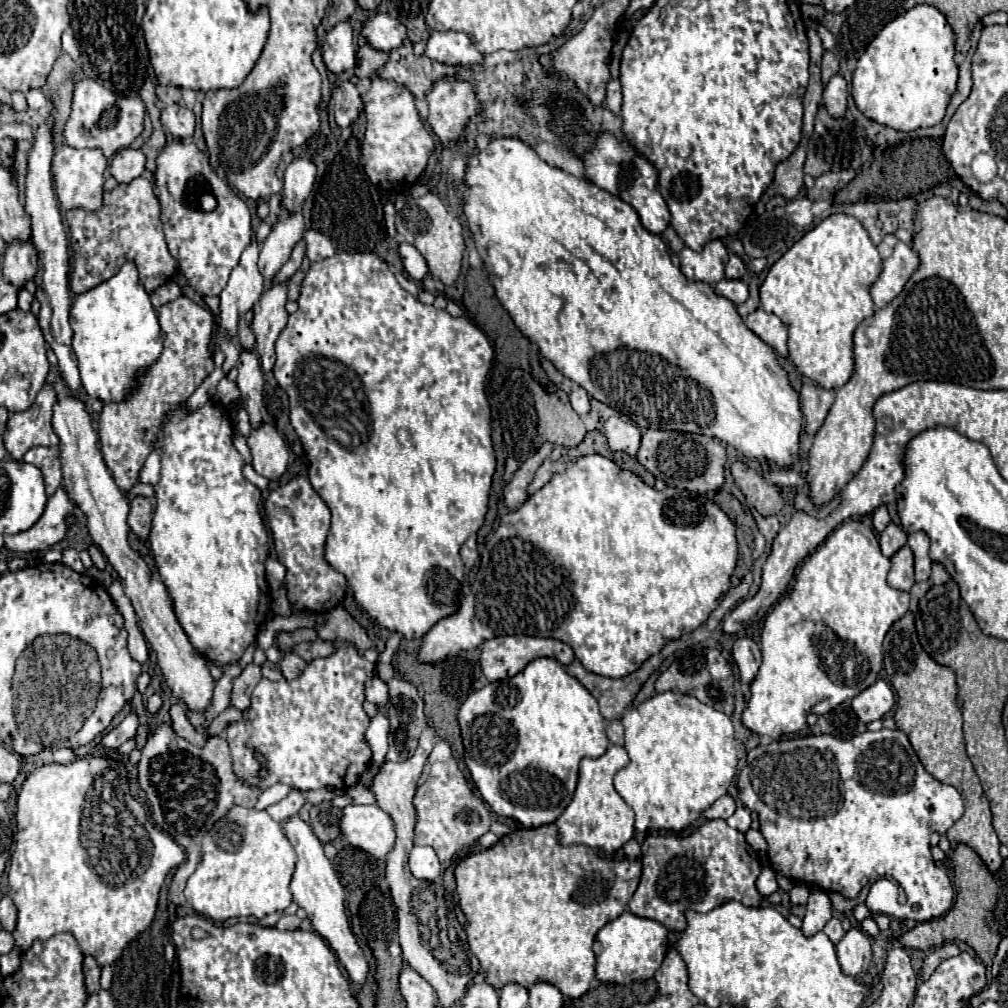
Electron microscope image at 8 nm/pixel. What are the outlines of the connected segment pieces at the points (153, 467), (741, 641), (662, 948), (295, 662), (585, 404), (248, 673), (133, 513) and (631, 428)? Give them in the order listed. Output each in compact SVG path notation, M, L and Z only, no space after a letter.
M154 450L144 462L140 476L138 476L138 482L154 486L158 482L158 474L160 474L160 458L158 458L158 450Z
M742 636L734 642L732 656L734 656L734 662L740 668L742 682L750 684L754 680L754 674L758 672L758 668L762 664L762 652L760 652L758 644L750 636Z
M624 910L616 920L608 922L594 940L596 978L600 982L628 984L632 980L648 980L662 966L668 948L668 928L656 920L642 918Z
M286 652L282 656L282 660L280 660L280 670L282 670L282 674L284 674L286 680L296 678L304 670L304 666L306 666L306 662L300 656L296 656L294 652Z
M574 384L574 390L570 392L570 402L572 402L572 408L574 408L580 416L584 416L584 414L590 412L588 392L586 392L582 386L578 386L578 384Z
M250 664L238 678L234 678L232 690L230 690L232 706L236 706L242 712L246 710L246 706L250 706L250 694L258 684L258 678L262 678L262 674L260 674L260 668L254 664Z
M138 496L130 500L130 514L128 514L128 526L138 536L140 542L146 542L150 528L152 528L152 504Z
M618 416L608 418L602 432L608 438L608 446L612 450L622 450L630 456L636 456L642 442L642 432L634 422L618 418Z

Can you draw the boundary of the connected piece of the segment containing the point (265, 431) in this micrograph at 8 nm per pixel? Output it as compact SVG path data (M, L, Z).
M266 422L262 430L252 430L248 436L252 450L252 466L264 478L278 482L288 466L288 448L272 422Z

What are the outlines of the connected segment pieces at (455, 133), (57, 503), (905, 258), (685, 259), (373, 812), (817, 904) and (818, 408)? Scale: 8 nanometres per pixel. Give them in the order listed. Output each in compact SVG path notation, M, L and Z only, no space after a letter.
M446 78L446 82L438 82L438 86L434 86L426 96L426 102L430 108L428 122L442 144L462 138L464 124L478 110L474 86L468 82L454 82L450 78Z
M58 488L56 494L48 498L46 510L40 516L40 520L26 532L6 536L4 546L16 554L46 552L50 546L54 546L64 538L68 528L66 518L72 514L72 510L74 510L74 502L70 500L64 488Z
M898 242L894 246L892 256L882 260L882 272L870 288L870 296L872 296L876 310L884 308L888 302L892 302L902 292L904 284L908 282L910 274L916 268L918 268L918 258L914 250L910 250L908 244Z
M712 240L704 244L700 252L684 248L678 254L678 258L680 258L680 270L688 280L702 280L708 284L716 284L724 278L728 250L722 240Z
M346 806L342 816L342 834L378 860L386 860L396 844L394 820L378 806Z
M814 890L808 898L808 904L806 904L802 932L806 936L820 932L824 928L824 924L830 920L830 916L832 916L832 904L830 904L828 894L822 890Z
M804 382L800 390L800 400L802 400L804 418L806 418L806 430L814 434L822 426L834 402L834 390L828 390L814 382Z

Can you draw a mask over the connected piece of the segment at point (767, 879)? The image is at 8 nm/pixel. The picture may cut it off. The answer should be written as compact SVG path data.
M764 864L762 868L762 874L758 876L758 890L762 896L770 896L778 890L778 884L776 884L776 876L772 872L772 868L768 864Z

